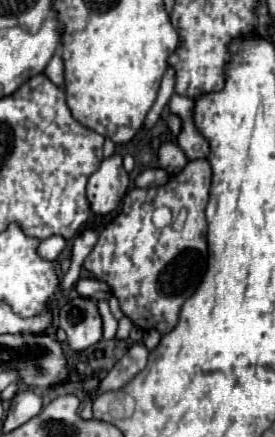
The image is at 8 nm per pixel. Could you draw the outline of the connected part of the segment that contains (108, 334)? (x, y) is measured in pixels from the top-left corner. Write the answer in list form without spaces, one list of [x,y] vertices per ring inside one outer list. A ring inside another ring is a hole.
[[[101,300],[97,306],[99,306],[99,312],[103,316],[103,338],[105,340],[113,340],[115,334],[117,334],[117,320],[109,312],[109,306],[107,306],[105,300]]]

